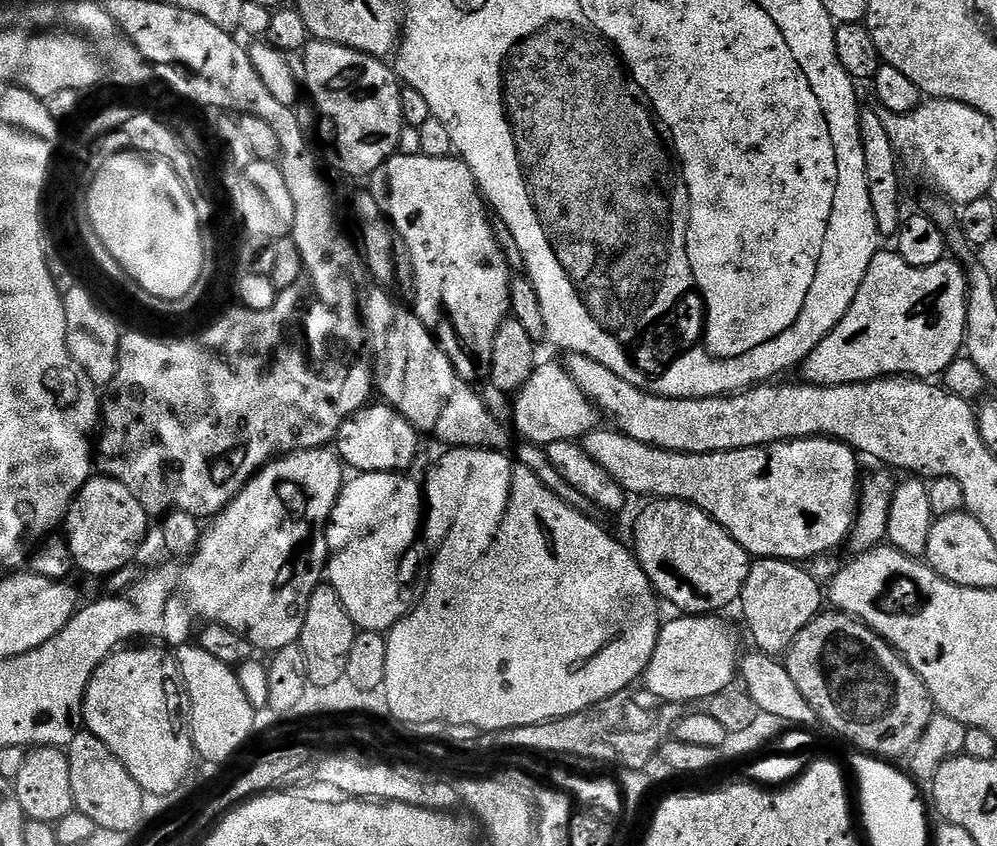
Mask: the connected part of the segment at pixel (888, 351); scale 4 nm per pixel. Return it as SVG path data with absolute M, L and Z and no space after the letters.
M881 250L877 252L868 271L868 277L860 287L858 298L852 304L852 309L848 311L846 318L804 359L802 365L803 379L809 384L817 384L818 386L846 386L847 384L866 384L869 380L879 380L881 378L936 378L939 372L941 374L947 373L951 369L952 363L965 351L970 320L969 312L970 284L966 279L966 268L964 272L962 265L955 264L952 258L945 258L929 268L919 268L918 266L910 266L910 262L903 260L895 251Z

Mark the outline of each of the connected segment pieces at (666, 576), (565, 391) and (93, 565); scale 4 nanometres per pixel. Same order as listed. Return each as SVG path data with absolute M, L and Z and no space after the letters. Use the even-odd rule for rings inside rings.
M659 498L653 499L640 512L640 517L636 520L636 544L634 543L634 555L637 562L642 566L642 570L650 578L652 587L656 589L657 597L669 600L676 608L681 608L681 613L690 616L707 616L709 614L723 613L723 608L728 608L740 595L744 592L744 587L749 587L750 581L754 576L754 560L749 556L748 551L745 550L741 544L733 536L722 527L718 521L710 514L706 514L698 506L687 504L685 500L661 500Z
M544 364L532 369L532 376L515 393L516 405L512 408L512 420L523 439L530 444L547 446L554 442L579 441L601 423L601 413L582 394L567 367Z
M96 474L72 499L68 514L62 521L62 532L68 537L79 571L108 578L135 561L143 540L148 536L148 523L150 517L146 510L142 510L142 502L138 502L122 482Z

